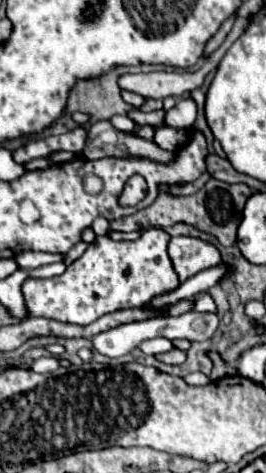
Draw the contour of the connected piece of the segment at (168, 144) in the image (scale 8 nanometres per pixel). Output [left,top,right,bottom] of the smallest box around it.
[155,127,191,151]

